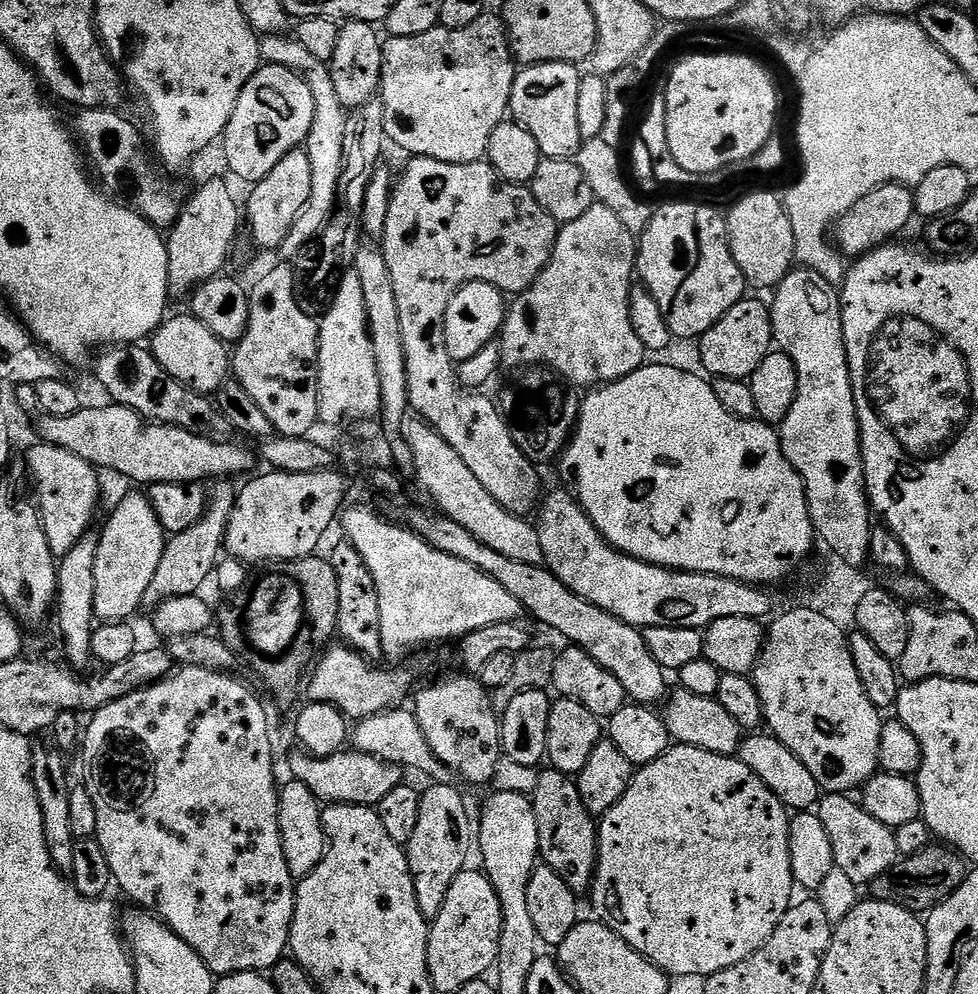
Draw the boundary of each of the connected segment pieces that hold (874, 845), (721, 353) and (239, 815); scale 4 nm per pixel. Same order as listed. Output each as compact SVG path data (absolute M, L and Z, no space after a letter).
M843 792L821 795L818 815L822 818L822 826L826 826L830 846L834 846L834 862L838 871L846 874L846 878L850 878L850 882L857 886L868 886L874 878L895 869L900 851L896 845L895 831L882 826L878 818L870 818L863 803L859 799L851 800L852 798Z
M751 298L739 300L717 324L710 326L710 330L706 330L706 334L699 337L699 344L700 364L709 377L748 380L754 374L754 370L762 366L762 358L766 358L774 348L769 305L765 301L763 304L762 301Z
M180 668L169 674L165 680L160 680L149 688L143 688L126 698L118 698L118 702L110 702L110 706L99 708L97 712L91 713L89 720L92 721L89 724L87 721L86 731L82 736L84 768L88 771L86 787L90 798L94 798L94 814L98 814L98 826L96 827L94 838L100 843L102 851L106 854L106 862L110 862L110 870L112 871L115 887L117 889L120 887L136 903L133 905L137 909L150 912L153 916L163 920L170 930L174 930L174 934L178 934L178 938L182 938L182 942L186 942L186 946L190 946L200 955L202 962L206 962L208 969L217 977L234 975L236 972L267 973L279 960L285 959L286 953L290 948L288 935L292 933L292 919L296 909L297 881L290 874L290 866L286 866L286 854L282 854L282 838L278 830L278 802L280 801L280 794L278 783L276 784L276 776L272 773L272 736L268 733L268 712L264 709L263 702L242 681L235 680L232 674L228 672L218 672L214 668Z

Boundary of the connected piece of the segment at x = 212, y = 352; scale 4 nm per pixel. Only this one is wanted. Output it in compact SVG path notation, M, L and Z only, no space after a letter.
M190 314L165 319L164 323L152 333L150 337L150 351L152 357L166 370L168 376L173 376L178 382L182 382L190 390L201 394L214 394L224 381L230 376L230 348L225 341L220 340L207 326L198 322Z

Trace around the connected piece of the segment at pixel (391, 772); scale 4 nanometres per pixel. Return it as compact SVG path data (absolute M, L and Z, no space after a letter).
M345 750L318 758L307 754L299 754L292 760L291 775L302 781L325 805L329 804L363 804L375 806L390 794L399 784L405 783L406 772L394 762L386 762L380 756L371 756L365 752Z

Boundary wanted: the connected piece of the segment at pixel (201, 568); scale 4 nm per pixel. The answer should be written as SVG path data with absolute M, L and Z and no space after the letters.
M216 482L211 485L206 496L204 513L190 530L182 530L175 533L165 543L162 562L158 562L158 571L154 573L153 580L150 581L150 590L146 590L143 607L148 610L155 609L161 600L169 600L175 596L195 596L201 591L200 587L204 583L209 583L210 577L215 573L218 561L222 556L224 545L224 534L226 526L230 520L230 514L236 505L235 487L231 488L231 483Z

